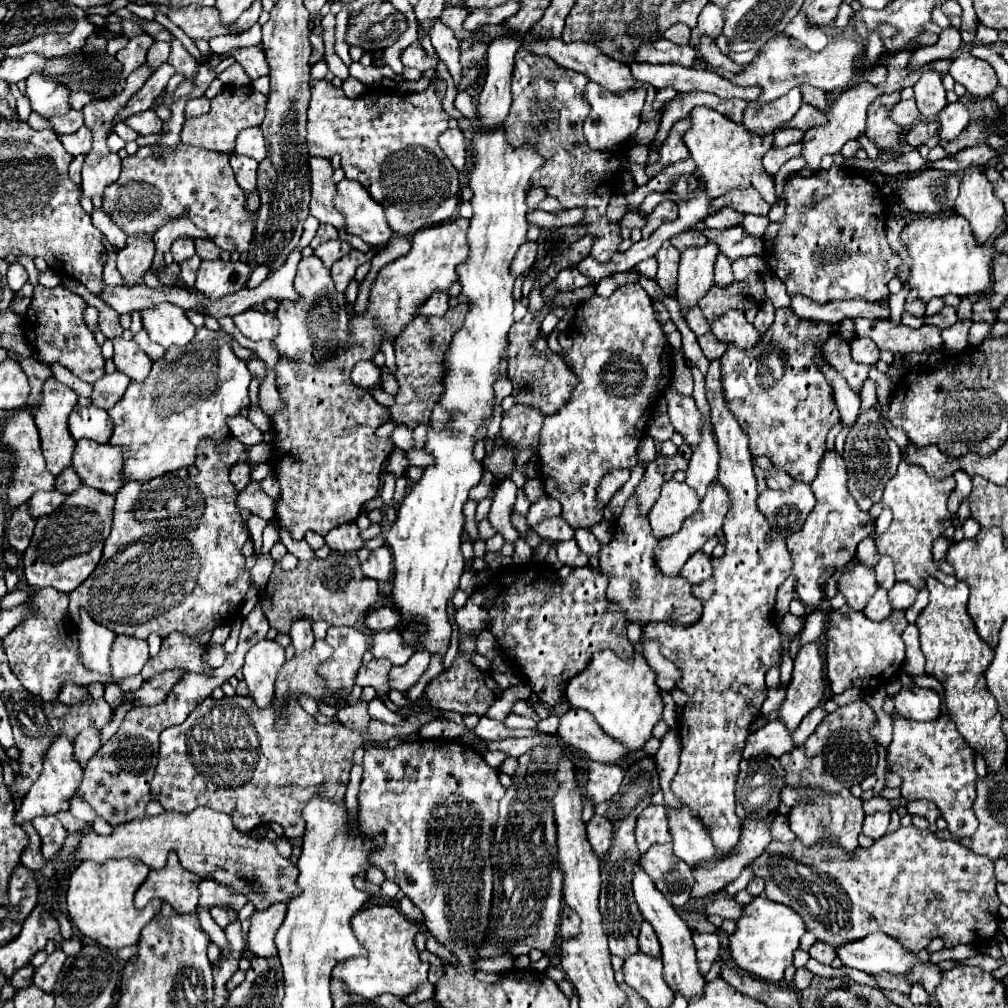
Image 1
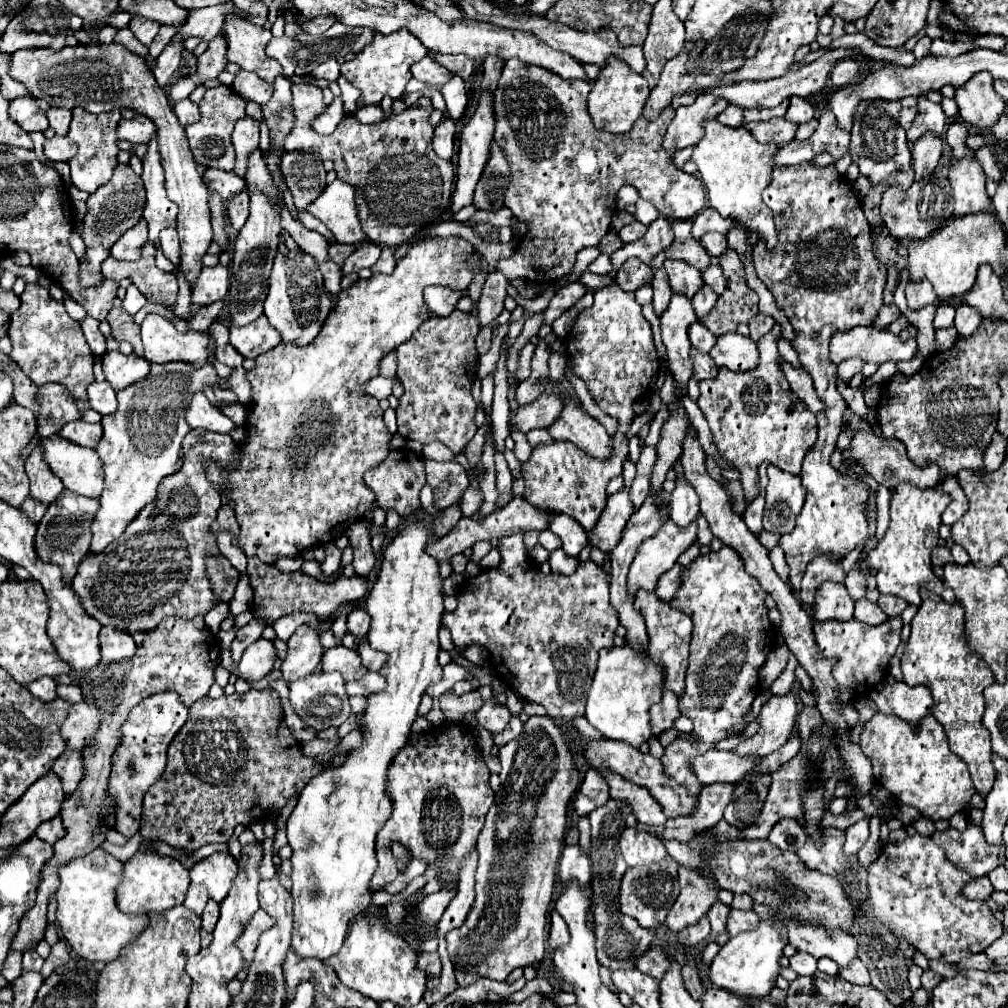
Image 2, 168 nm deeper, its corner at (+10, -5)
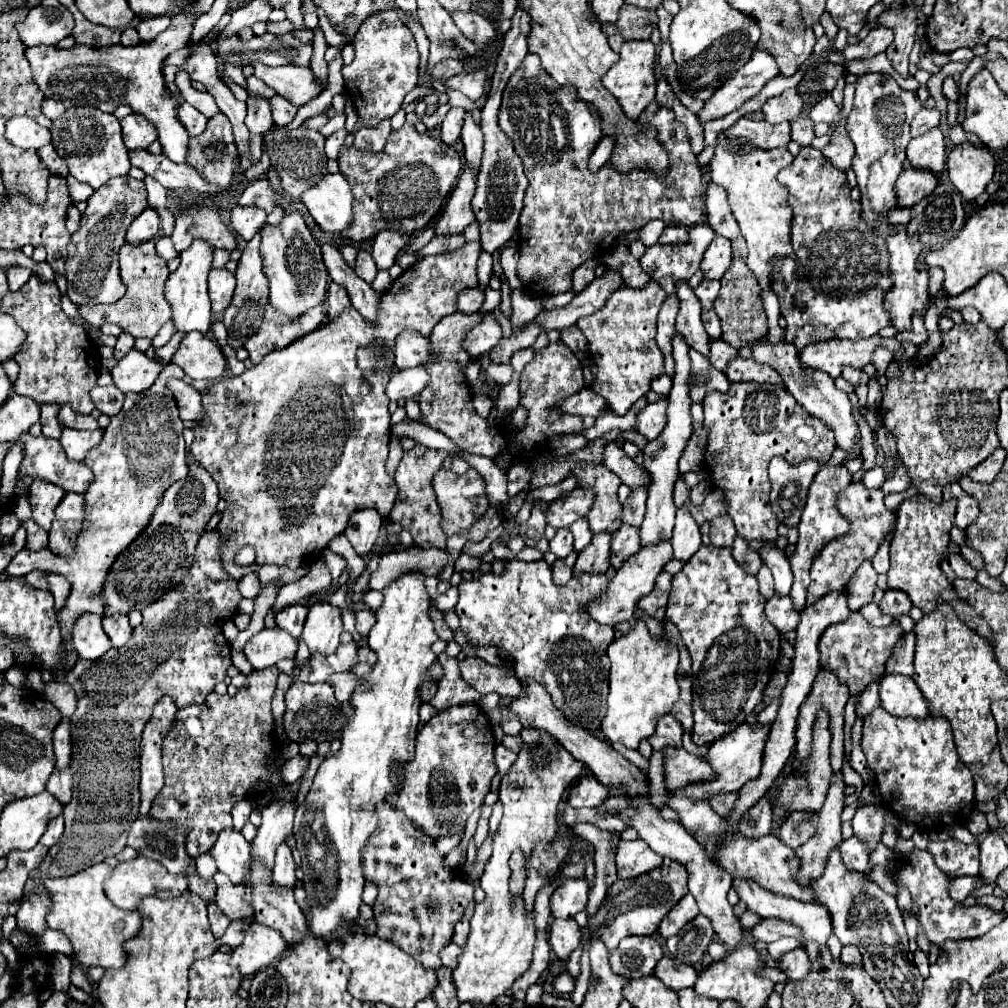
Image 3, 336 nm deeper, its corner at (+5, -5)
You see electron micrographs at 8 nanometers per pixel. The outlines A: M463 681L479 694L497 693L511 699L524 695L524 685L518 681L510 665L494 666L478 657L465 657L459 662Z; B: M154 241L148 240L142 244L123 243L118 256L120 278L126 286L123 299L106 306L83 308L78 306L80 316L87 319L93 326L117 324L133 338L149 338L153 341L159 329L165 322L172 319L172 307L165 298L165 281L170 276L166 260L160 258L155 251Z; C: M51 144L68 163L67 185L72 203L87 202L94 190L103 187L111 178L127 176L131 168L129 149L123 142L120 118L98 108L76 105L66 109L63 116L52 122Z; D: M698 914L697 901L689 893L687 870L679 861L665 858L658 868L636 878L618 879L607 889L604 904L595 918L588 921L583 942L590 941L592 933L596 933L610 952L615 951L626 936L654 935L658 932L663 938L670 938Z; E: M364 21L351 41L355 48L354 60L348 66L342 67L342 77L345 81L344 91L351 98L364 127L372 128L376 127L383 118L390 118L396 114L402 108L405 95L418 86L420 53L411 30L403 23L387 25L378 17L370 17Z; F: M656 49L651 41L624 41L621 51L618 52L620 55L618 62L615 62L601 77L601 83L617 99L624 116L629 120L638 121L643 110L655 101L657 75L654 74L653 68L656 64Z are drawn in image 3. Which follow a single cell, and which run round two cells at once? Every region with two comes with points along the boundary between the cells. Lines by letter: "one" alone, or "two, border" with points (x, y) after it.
A: one
B: one
C: two, border (68, 175), (72, 175), (94, 189)
D: two, border (688, 893), (662, 918), (658, 925), (658, 931)
E: one
F: one

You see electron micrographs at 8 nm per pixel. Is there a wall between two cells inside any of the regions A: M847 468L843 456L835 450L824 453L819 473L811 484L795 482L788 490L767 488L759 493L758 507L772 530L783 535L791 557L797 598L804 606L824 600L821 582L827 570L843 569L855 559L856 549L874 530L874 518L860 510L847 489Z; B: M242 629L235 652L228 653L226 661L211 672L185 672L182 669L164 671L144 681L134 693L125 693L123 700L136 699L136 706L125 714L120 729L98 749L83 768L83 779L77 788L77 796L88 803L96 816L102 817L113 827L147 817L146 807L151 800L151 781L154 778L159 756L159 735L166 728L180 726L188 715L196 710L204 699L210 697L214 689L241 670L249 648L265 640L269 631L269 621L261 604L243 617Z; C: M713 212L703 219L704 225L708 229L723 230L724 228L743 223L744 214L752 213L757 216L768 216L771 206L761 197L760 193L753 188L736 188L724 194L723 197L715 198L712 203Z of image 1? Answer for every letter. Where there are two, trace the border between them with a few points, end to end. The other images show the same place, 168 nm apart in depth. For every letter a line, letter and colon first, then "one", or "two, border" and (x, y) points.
A: two, border (810, 484), (815, 505), (805, 518), (800, 530), (785, 537)
B: two, border (184, 671), (182, 677), (172, 687), (164, 700), (152, 705), (136, 706)
C: two, border (714, 211), (726, 205), (743, 214)

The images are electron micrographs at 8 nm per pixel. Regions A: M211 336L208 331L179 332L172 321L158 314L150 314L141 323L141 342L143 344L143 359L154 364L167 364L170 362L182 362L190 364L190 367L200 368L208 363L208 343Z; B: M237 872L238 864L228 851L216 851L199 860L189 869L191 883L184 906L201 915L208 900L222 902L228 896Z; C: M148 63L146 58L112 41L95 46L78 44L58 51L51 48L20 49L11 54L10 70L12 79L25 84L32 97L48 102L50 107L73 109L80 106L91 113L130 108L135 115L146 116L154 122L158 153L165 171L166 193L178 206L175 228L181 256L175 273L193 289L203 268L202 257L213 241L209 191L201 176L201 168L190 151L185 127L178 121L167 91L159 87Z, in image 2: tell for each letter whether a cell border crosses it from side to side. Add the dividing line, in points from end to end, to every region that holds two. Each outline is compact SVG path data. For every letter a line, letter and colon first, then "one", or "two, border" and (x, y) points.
A: one
B: two, border (190, 883), (201, 884), (211, 898)
C: one

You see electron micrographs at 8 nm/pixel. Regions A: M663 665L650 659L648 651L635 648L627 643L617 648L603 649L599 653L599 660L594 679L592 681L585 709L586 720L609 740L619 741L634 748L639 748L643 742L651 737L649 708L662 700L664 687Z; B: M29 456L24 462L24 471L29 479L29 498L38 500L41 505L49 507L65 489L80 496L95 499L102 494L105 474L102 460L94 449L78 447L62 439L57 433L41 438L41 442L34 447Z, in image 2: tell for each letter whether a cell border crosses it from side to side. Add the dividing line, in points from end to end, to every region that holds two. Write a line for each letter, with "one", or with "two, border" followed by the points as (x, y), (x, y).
A: one
B: two, border (41, 442), (42, 459), (65, 488)

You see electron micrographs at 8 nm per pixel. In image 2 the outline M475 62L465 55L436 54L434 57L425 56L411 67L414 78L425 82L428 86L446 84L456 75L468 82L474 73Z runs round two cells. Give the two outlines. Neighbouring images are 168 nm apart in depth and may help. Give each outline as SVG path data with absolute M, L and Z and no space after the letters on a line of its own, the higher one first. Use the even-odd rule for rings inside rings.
M436 54L433 59L440 66L446 68L446 71L450 71L465 82L468 82L474 73L475 62L465 55Z
M430 55L425 56L417 64L414 64L411 67L411 71L414 78L423 83L425 82L428 86L432 84L446 84L452 79L453 75L450 71L446 71L446 68L435 62Z

